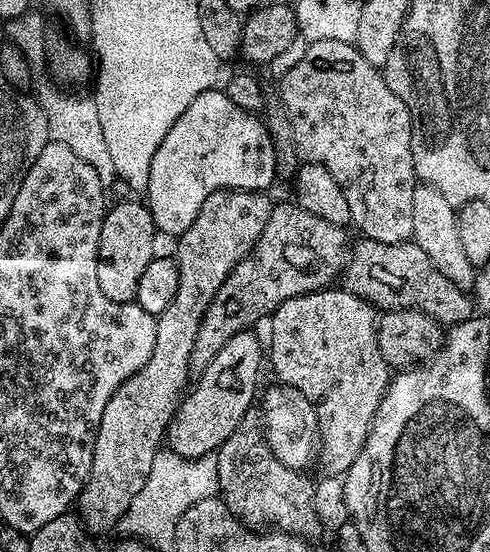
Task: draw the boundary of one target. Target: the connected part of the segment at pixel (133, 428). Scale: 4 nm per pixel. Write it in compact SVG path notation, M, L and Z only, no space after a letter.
M219 190L218 192L214 192L210 196L206 196L206 204L202 204L202 208L198 208L198 216L194 220L194 224L190 224L190 228L186 228L186 232L179 235L177 242L180 243L177 244L176 251L174 251L174 257L178 264L178 292L174 295L174 300L170 300L170 308L166 308L166 312L162 312L157 317L154 352L150 352L150 360L146 360L146 364L142 364L142 368L138 368L138 372L134 372L134 376L127 378L118 388L118 392L114 392L114 396L110 396L110 404L106 404L106 412L102 412L102 420L98 424L92 467L88 473L88 479L85 480L84 486L80 490L80 497L78 499L78 507L80 506L78 517L84 523L84 529L89 534L101 536L100 534L106 533L107 530L115 531L120 525L120 518L126 512L126 508L130 508L130 500L134 500L134 496L138 496L138 492L142 492L142 488L146 484L146 476L150 476L150 467L154 465L154 456L161 449L162 443L165 441L168 433L168 425L172 423L172 417L176 415L176 409L179 408L186 391L189 389L192 353L196 350L194 348L194 340L198 340L198 328L202 324L202 320L206 316L206 310L210 308L210 302L214 300L218 288L222 288L226 276L230 276L230 272L234 267L254 248L258 236L262 236L262 228L266 228L268 217L274 205L273 199L270 200L268 197L267 193L250 190Z

